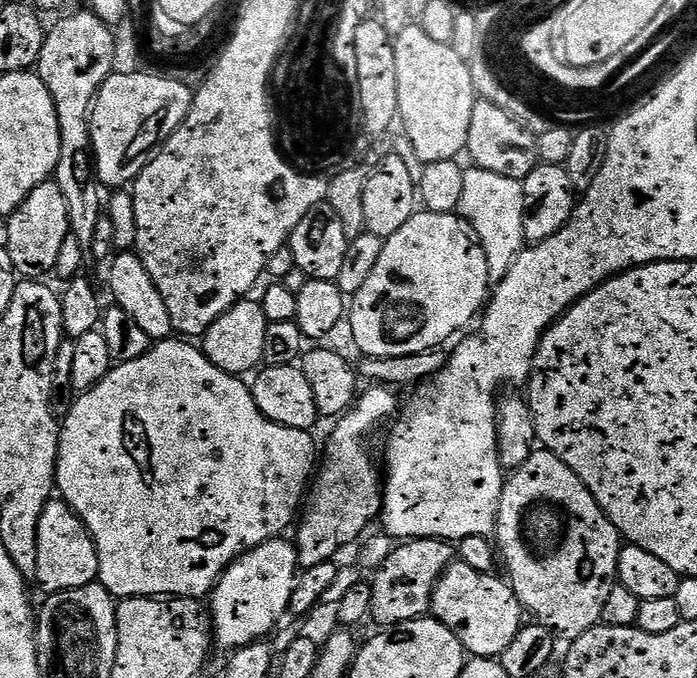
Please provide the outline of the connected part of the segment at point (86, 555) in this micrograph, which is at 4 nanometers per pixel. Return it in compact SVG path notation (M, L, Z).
M63 499L48 501L46 510L38 522L38 566L36 567L37 585L45 588L45 593L65 592L78 586L97 583L100 574L96 543L88 533L88 527L80 521L80 516Z

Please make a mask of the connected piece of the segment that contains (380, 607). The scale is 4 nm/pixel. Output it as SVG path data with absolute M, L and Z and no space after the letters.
M410 540L401 543L371 577L371 619L377 620L384 628L392 628L402 622L427 617L436 583L453 560L453 545L446 540Z

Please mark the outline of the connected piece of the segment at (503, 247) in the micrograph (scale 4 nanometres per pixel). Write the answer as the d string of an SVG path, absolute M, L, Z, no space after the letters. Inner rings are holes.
M475 166L465 171L458 215L468 225L472 235L480 241L486 254L489 281L499 282L506 278L518 254L524 251L526 241L522 230L523 213L524 186L521 181L502 178L502 174L490 174L490 170L482 170Z

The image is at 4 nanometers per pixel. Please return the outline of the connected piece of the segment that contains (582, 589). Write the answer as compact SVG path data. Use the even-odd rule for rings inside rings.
M533 450L526 462L522 466L513 471L511 475L504 481L504 489L502 490L502 498L498 506L498 522L494 533L494 544L498 549L499 555L502 557L502 564L508 567L506 573L507 579L512 585L512 589L516 592L516 597L520 600L521 605L529 613L532 612L539 623L546 625L551 632L557 637L575 638L586 634L592 628L597 627L604 619L604 607L606 606L606 598L610 595L612 585L617 583L618 577L616 567L618 566L618 558L622 547L622 537L620 531L610 522L608 515L598 506L598 502L590 494L590 490L583 482L574 474L574 470L570 470L570 466L566 466L566 462L562 462L552 452L547 450Z

